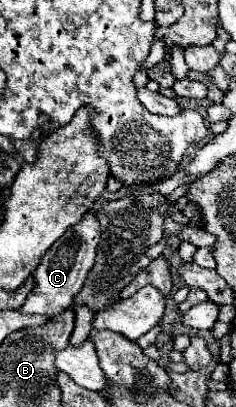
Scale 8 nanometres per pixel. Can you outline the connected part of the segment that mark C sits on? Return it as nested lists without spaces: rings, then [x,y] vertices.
[[[88,210],[82,216],[80,224],[74,224],[72,228],[68,228],[68,232],[60,240],[56,240],[56,244],[52,244],[52,248],[48,248],[48,252],[44,254],[44,260],[38,264],[36,272],[32,272],[34,288],[28,294],[26,302],[22,304],[20,312],[54,316],[54,314],[66,310],[68,306],[72,306],[72,296],[76,296],[76,292],[80,292],[80,288],[84,286],[88,268],[92,268],[92,264],[94,264],[98,244],[100,244],[98,220],[96,220],[94,210]]]

